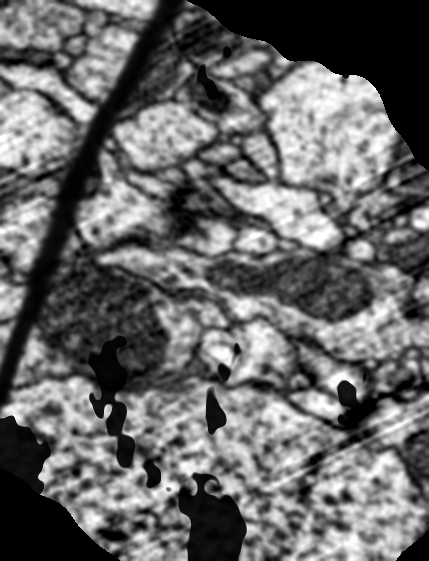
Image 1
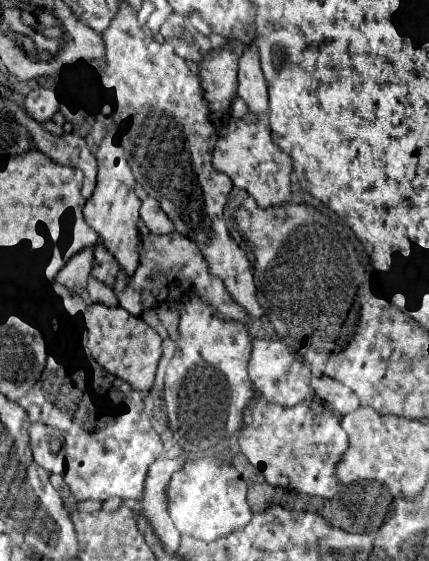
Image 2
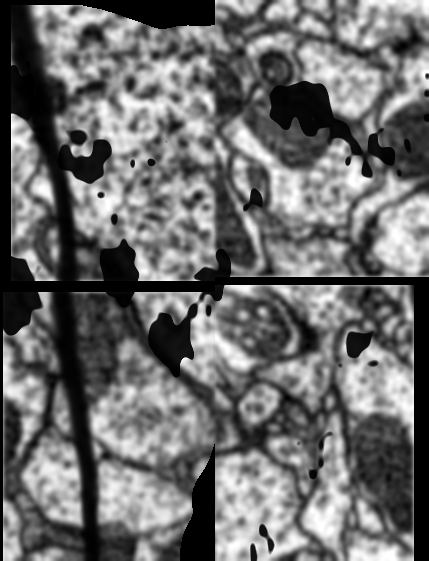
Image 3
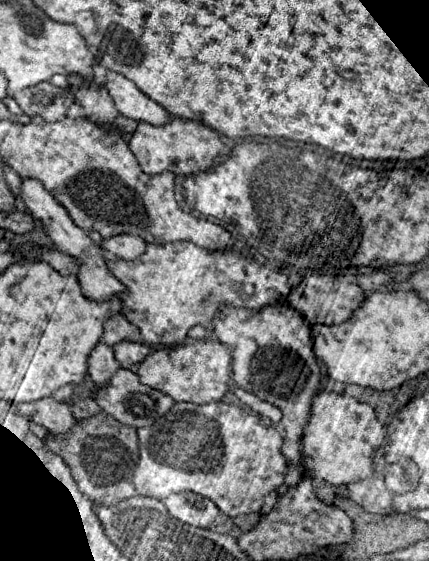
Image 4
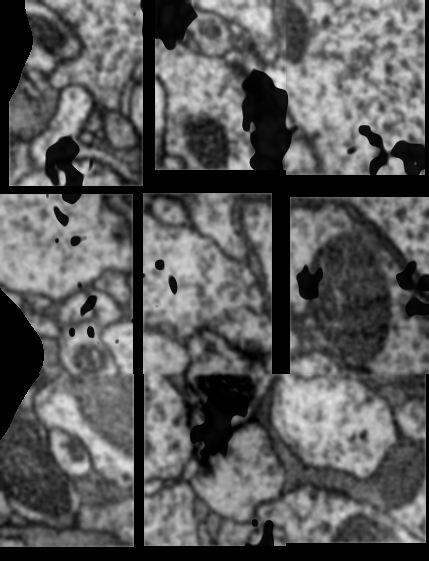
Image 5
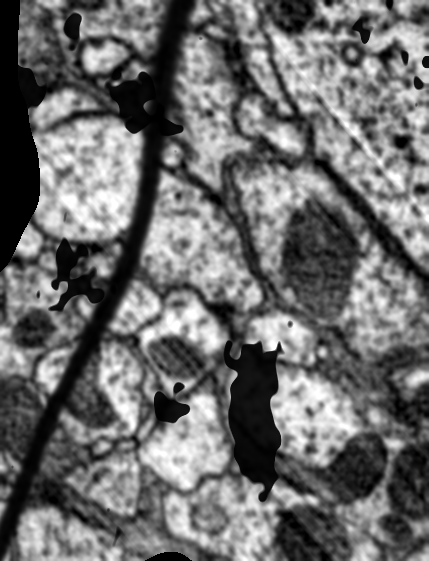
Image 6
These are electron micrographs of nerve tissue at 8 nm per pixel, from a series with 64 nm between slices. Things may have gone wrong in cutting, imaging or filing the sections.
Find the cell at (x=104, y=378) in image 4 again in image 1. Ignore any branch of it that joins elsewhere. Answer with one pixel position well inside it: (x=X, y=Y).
(x=257, y=148)

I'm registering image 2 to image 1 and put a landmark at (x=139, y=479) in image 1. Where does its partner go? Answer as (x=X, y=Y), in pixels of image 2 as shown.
(x=416, y=171)

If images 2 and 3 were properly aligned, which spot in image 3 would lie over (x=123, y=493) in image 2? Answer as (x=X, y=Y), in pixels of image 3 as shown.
(x=327, y=226)

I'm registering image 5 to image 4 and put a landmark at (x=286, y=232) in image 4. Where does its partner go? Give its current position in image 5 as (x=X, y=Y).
(x=321, y=304)

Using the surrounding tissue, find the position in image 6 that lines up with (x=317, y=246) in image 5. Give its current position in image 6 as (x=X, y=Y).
(x=291, y=203)

